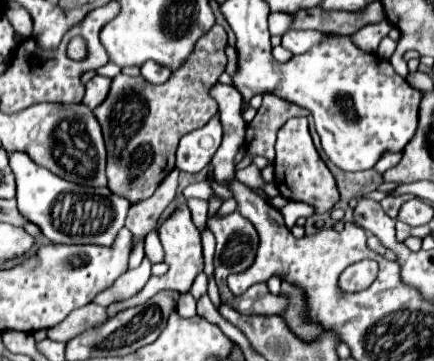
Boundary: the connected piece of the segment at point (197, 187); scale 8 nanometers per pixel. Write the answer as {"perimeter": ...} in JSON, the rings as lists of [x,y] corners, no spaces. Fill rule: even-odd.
{"perimeter":[[[208,176],[200,183],[189,185],[183,192],[185,198],[188,199],[194,197],[209,201],[214,195],[214,191],[212,190],[210,185],[211,179],[212,177]]]}

